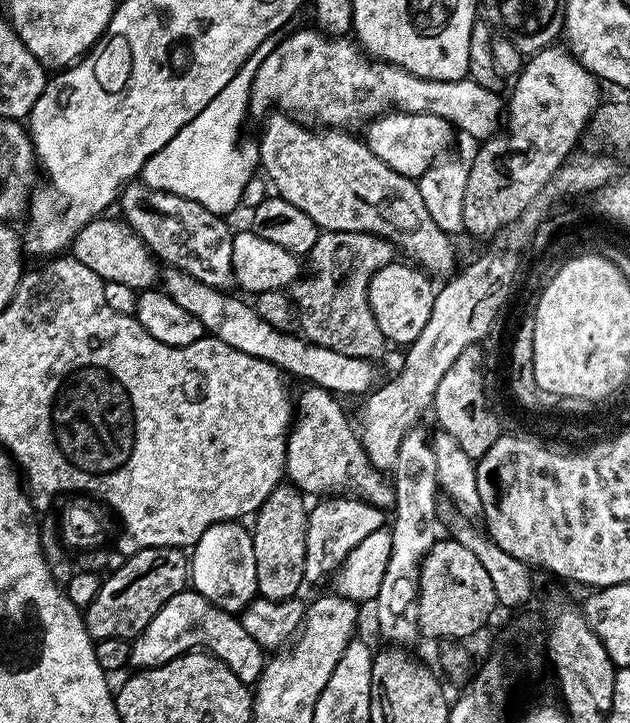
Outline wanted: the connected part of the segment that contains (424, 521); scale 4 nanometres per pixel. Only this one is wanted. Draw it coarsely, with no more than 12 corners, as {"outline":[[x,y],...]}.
{"outline":[[430,432],[402,438],[392,549],[374,601],[385,641],[417,639],[424,556],[441,539]]}

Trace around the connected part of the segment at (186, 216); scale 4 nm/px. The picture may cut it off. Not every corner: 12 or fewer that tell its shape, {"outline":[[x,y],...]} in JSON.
{"outline":[[124,186],[123,223],[157,261],[228,290],[233,229],[206,206]]}

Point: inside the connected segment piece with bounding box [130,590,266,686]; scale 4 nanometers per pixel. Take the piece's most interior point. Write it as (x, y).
(188, 622)

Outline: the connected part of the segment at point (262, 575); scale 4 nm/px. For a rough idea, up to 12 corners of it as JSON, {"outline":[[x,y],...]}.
{"outline":[[281,482],[251,525],[258,593],[306,584],[309,505]]}

